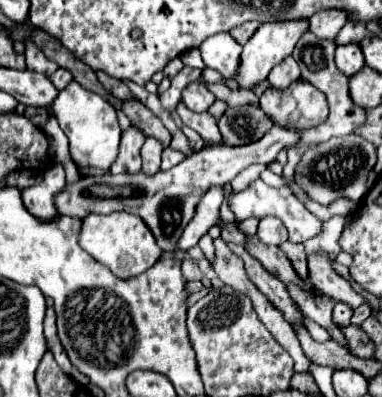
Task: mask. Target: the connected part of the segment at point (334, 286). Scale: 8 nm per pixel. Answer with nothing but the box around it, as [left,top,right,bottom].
[308,252,366,308]

